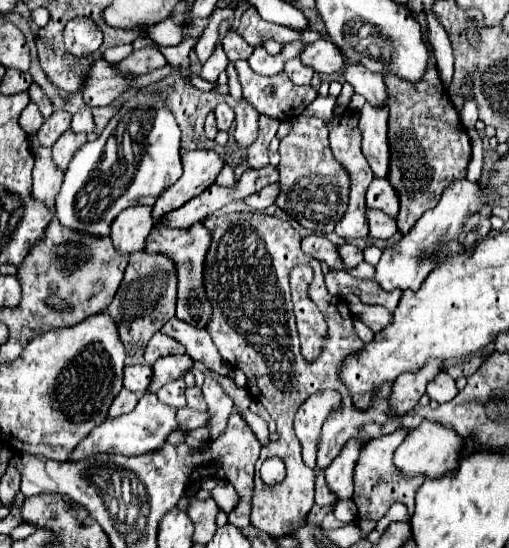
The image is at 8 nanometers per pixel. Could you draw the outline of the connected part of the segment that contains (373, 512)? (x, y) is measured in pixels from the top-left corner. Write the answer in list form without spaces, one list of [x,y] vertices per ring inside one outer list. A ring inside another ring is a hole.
[[[398,430],[394,434],[378,438],[378,440],[370,440],[370,444],[364,444],[364,448],[362,448],[360,456],[358,456],[358,462],[354,466],[354,502],[358,506],[360,520],[378,522],[394,502],[406,504],[408,512],[412,514],[412,510],[414,510],[414,494],[422,486],[424,476],[406,478],[396,470],[396,466],[392,462],[394,450],[400,446],[400,442],[406,438],[406,434],[408,434],[406,430]]]

